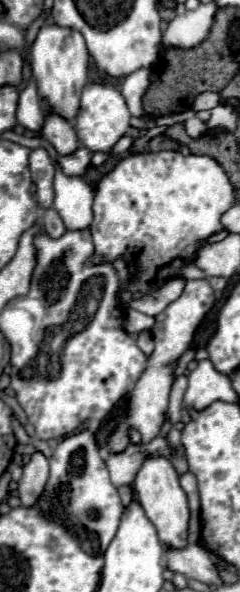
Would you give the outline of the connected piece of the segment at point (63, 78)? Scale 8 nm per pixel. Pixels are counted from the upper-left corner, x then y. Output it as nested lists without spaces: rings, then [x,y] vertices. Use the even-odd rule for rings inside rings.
[[[57,24],[41,26],[31,48],[31,62],[43,110],[53,108],[53,112],[61,112],[61,116],[73,118],[77,114],[81,90],[87,82],[87,66],[89,66],[89,52],[83,34],[79,30],[63,28]]]

